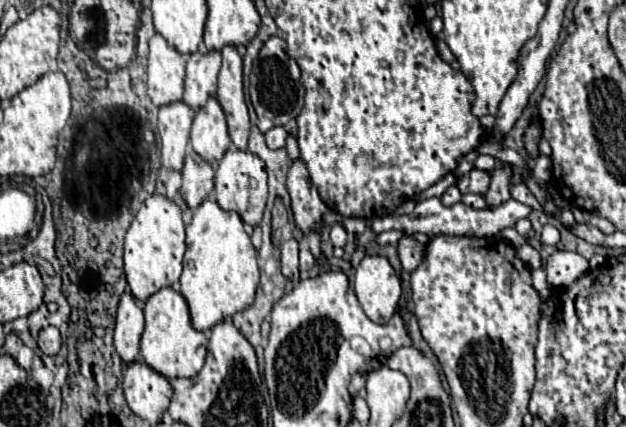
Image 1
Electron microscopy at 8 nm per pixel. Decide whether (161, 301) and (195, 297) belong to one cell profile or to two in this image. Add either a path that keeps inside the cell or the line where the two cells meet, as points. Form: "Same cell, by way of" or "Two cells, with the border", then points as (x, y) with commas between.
Two cells, with the border (180, 292), (184, 296), (186, 304), (188, 304), (192, 326), (200, 332), (208, 333)

